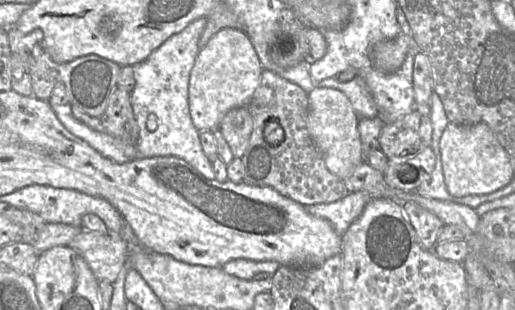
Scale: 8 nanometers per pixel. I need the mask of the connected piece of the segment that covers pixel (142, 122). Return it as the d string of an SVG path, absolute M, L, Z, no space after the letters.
M205 17L196 19L168 38L146 59L132 66L135 86L130 93L130 101L139 126L136 146L127 145L116 137L89 128L70 112L55 111L58 119L70 133L116 163L125 163L136 158L174 156L188 162L207 179L216 179L212 163L202 149L200 131L192 122L188 101L190 73L199 51L198 41L206 23Z

